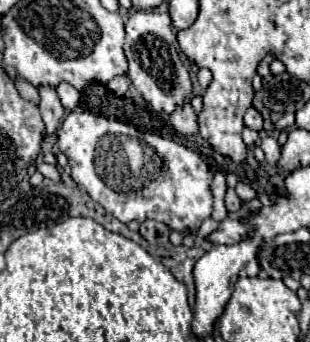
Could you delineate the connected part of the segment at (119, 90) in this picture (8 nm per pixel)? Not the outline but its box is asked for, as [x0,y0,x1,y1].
[108,75,130,97]

